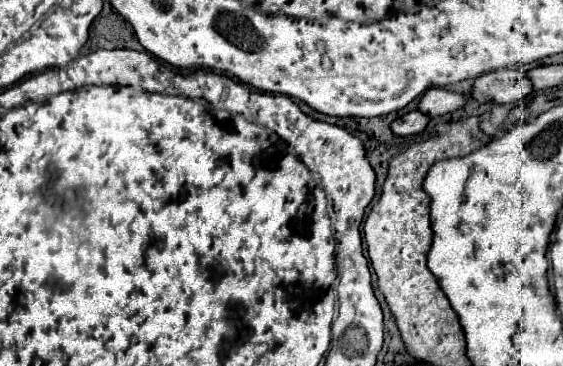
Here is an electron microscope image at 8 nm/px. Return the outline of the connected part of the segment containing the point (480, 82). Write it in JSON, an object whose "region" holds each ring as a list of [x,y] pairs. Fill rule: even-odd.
{"region":[[[498,69],[486,75],[480,75],[474,81],[472,97],[476,101],[494,101],[494,103],[512,103],[532,93],[532,83],[528,77],[516,69]]]}

